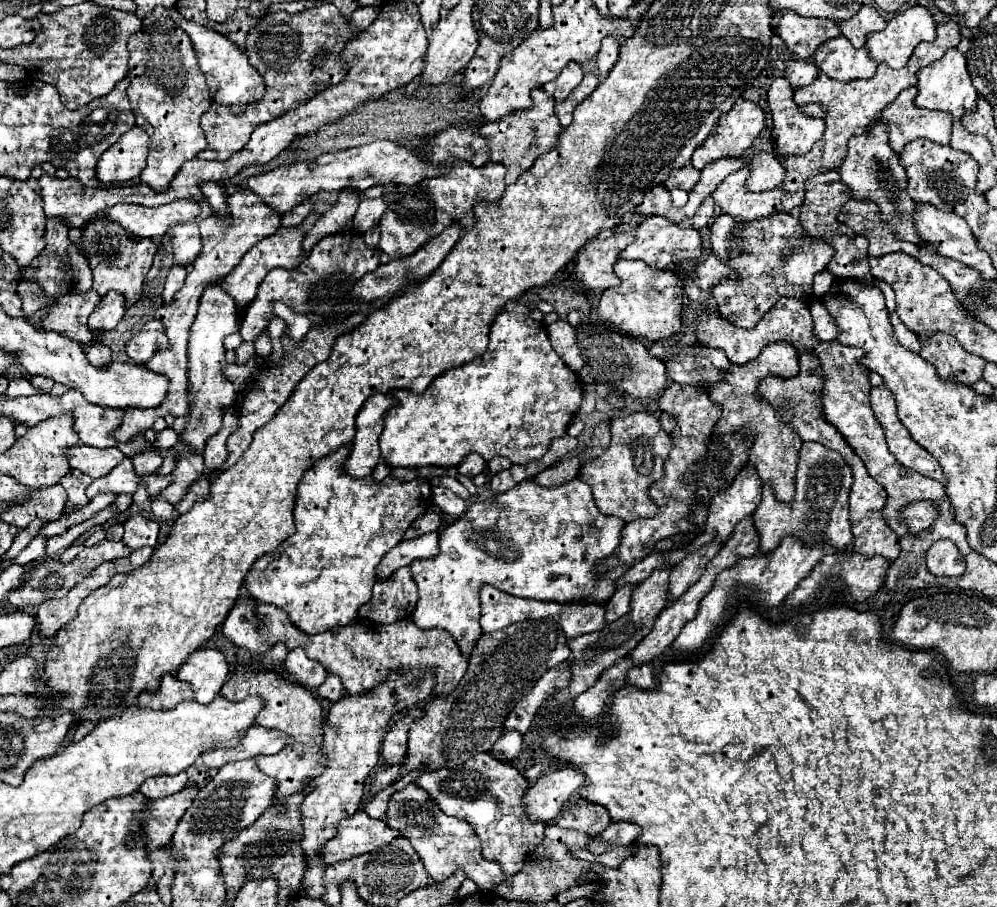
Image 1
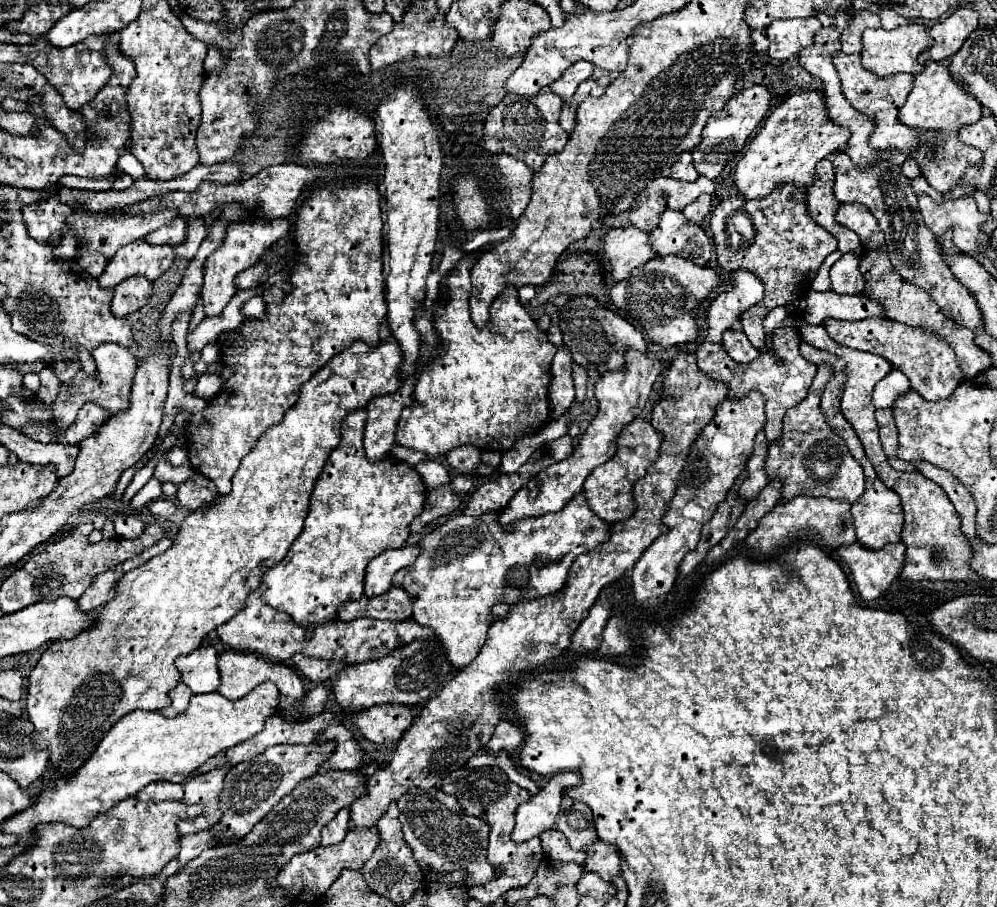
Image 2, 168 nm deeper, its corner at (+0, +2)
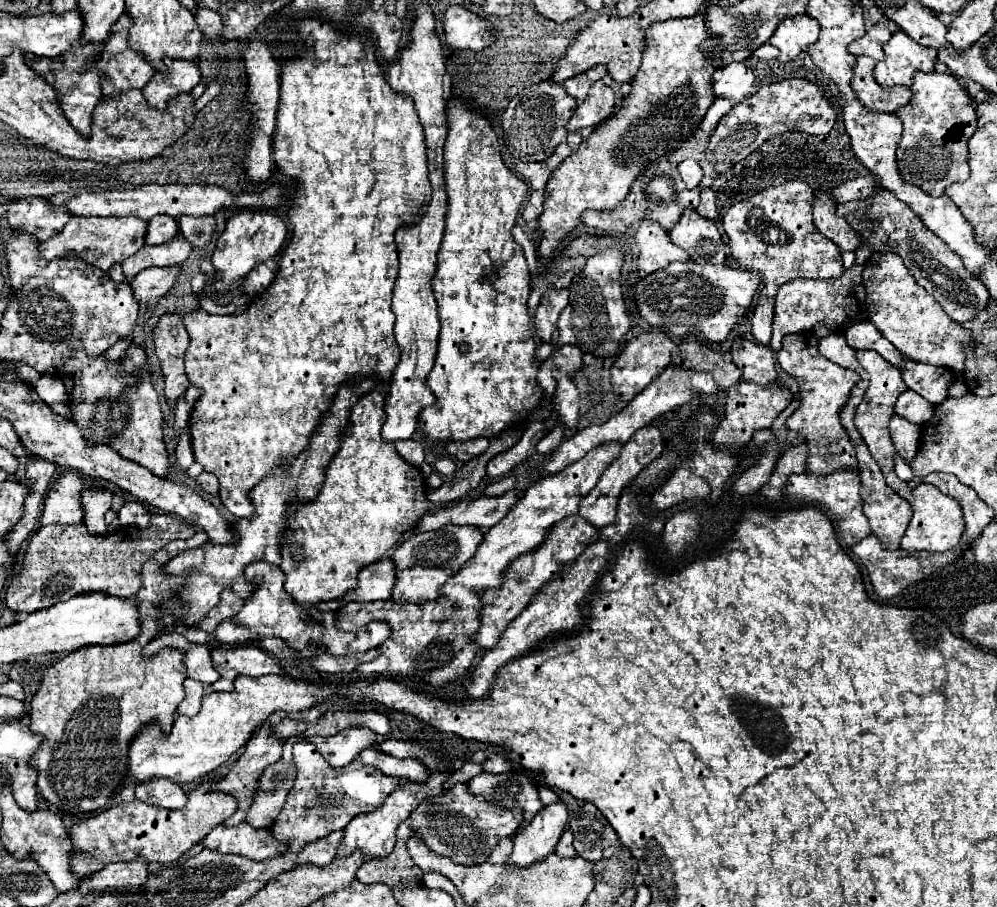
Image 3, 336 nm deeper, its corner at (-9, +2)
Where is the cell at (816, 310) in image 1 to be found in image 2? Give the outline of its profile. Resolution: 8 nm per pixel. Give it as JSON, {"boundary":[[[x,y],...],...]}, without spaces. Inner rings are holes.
{"boundary":[[[865,318],[857,322],[849,320],[829,320],[823,324],[829,336],[843,346],[879,354],[887,362],[891,362],[893,368],[901,370],[909,378],[909,386],[929,402],[945,400],[951,396],[951,392],[961,384],[963,374],[957,366],[955,352],[953,348],[943,342],[941,338],[927,334],[925,330],[911,330],[905,324],[893,322],[893,320],[883,320],[883,318]]]}

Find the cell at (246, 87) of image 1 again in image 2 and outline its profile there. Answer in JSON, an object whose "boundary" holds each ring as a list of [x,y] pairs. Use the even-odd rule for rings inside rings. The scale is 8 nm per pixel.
{"boundary":[[[211,48],[207,58],[205,58],[205,70],[219,70],[223,68],[223,54],[217,48]]]}

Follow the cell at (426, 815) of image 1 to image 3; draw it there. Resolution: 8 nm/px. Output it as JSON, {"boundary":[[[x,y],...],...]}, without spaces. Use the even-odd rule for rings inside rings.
{"boundary":[[[456,784],[440,796],[424,798],[408,818],[410,828],[424,840],[424,844],[430,850],[462,866],[476,866],[486,862],[494,846],[502,838],[516,832],[520,822],[522,822],[520,808],[492,806],[484,798],[468,794],[466,784]]]}

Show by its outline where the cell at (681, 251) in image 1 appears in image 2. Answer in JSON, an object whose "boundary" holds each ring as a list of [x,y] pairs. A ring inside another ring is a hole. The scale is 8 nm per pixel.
{"boundary":[[[665,210],[659,226],[649,234],[649,244],[659,256],[671,254],[699,266],[705,266],[711,258],[711,240],[707,232],[677,210]]]}

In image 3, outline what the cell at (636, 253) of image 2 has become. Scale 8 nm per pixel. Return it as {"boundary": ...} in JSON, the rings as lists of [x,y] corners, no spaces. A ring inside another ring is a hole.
{"boundary":[[[644,220],[640,230],[634,234],[638,246],[638,270],[650,274],[660,268],[666,268],[670,262],[680,260],[688,262],[688,252],[680,250],[680,246],[672,244],[668,232],[660,228],[654,220]]]}

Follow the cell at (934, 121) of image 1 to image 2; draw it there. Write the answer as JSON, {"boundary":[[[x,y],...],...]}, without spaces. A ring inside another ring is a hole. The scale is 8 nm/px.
{"boundary":[[[837,52],[835,58],[833,58],[833,64],[839,72],[839,78],[841,78],[841,88],[843,88],[843,94],[845,98],[851,102],[851,106],[855,110],[859,110],[861,114],[869,116],[875,124],[877,124],[877,130],[875,134],[871,136],[871,146],[875,150],[887,150],[887,148],[897,148],[901,150],[907,160],[905,164],[901,166],[903,174],[907,178],[919,178],[921,172],[919,172],[919,164],[915,162],[913,154],[917,152],[917,148],[923,144],[923,140],[927,140],[929,144],[935,144],[935,134],[931,132],[917,132],[909,126],[903,126],[899,120],[897,120],[897,114],[901,110],[901,106],[905,104],[909,92],[911,92],[911,86],[913,86],[913,76],[911,74],[893,74],[893,76],[887,76],[887,78],[879,78],[877,74],[865,70],[861,66],[861,54],[843,54],[843,52]],[[923,136],[923,138],[921,138]]]}

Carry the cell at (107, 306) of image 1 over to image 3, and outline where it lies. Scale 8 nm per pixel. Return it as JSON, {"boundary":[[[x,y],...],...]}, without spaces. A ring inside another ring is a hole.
{"boundary":[[[168,266],[168,268],[148,268],[138,272],[132,278],[132,294],[136,302],[140,304],[156,304],[174,284],[176,276],[180,272],[180,266]]]}

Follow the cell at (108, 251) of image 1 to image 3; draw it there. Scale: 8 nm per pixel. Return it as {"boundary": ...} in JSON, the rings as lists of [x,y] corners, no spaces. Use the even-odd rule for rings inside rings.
{"boundary":[[[182,236],[174,238],[172,244],[160,244],[160,246],[148,246],[144,244],[134,256],[126,258],[122,262],[122,270],[124,276],[128,280],[132,280],[140,270],[150,268],[150,266],[180,266],[188,254],[190,254],[192,246],[188,246],[188,242],[184,242]]]}

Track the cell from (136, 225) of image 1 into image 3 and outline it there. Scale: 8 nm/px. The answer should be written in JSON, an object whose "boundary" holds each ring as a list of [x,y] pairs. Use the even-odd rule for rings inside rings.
{"boundary":[[[72,216],[70,222],[64,226],[62,232],[48,238],[46,242],[40,242],[40,254],[46,260],[62,258],[64,254],[74,254],[76,258],[82,258],[90,266],[96,266],[104,272],[112,264],[122,264],[128,256],[136,254],[144,246],[144,232],[146,222],[140,218],[84,218],[84,216]]]}

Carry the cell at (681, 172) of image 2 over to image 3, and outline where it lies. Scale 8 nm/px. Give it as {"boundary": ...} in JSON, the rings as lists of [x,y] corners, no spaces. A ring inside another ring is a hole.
{"boundary":[[[684,160],[678,164],[678,172],[686,184],[686,188],[696,188],[704,176],[702,168],[698,166],[696,160]]]}

